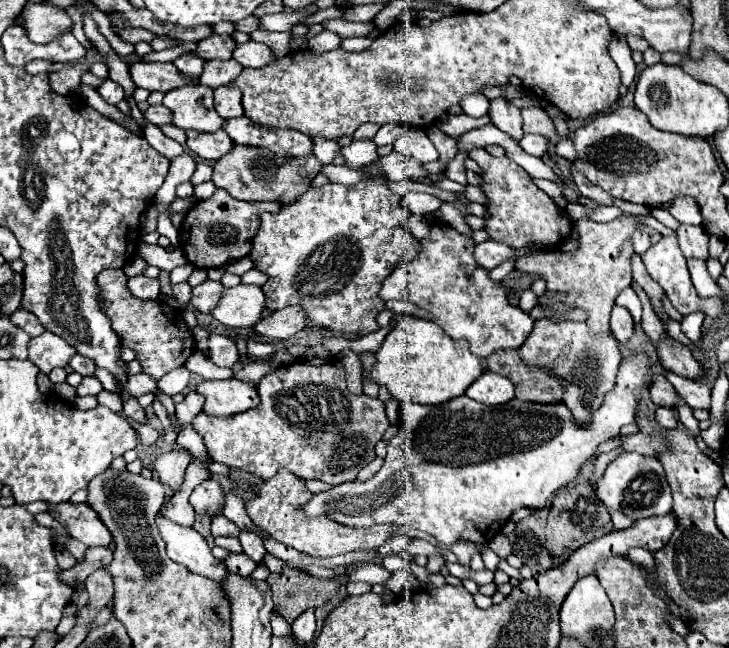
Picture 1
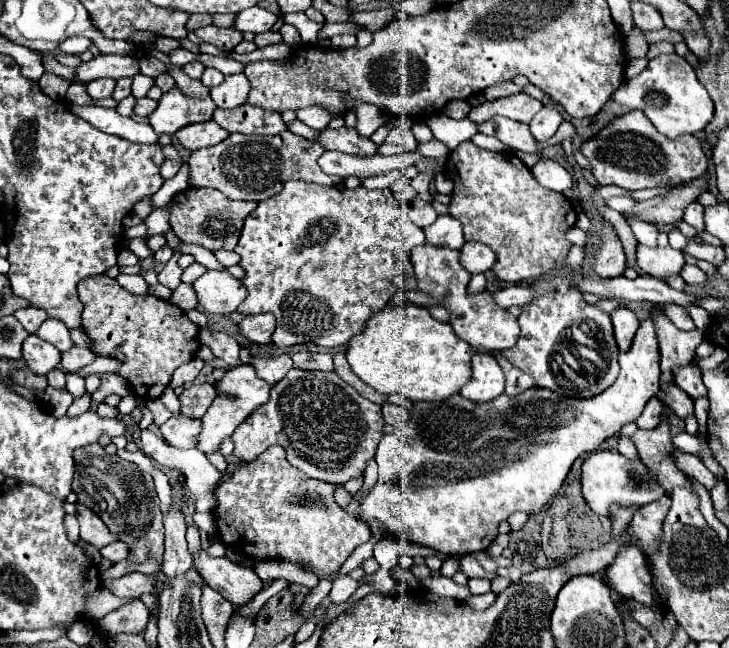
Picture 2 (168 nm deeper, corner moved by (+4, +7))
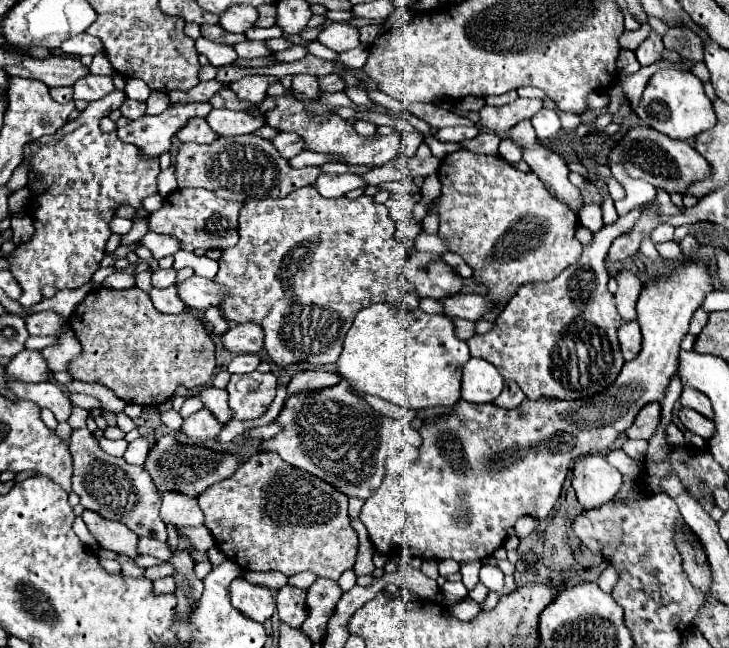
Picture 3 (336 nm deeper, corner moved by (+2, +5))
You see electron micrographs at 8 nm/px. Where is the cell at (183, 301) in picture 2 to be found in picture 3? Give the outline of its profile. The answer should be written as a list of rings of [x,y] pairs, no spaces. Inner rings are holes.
[[[166,287],[166,289],[150,289],[148,291],[152,305],[160,311],[160,313],[182,313],[186,309],[186,305],[180,301],[176,287]]]

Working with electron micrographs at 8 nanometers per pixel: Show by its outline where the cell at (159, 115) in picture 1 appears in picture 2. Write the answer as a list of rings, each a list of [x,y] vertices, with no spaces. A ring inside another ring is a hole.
[[[142,97],[142,99],[138,99],[136,101],[136,107],[134,107],[134,113],[136,115],[142,115],[142,117],[148,117],[152,111],[156,111],[156,101],[152,101],[152,99],[148,99],[148,97]]]

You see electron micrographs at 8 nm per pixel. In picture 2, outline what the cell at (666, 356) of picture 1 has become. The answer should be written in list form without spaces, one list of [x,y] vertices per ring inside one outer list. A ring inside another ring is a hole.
[[[692,363],[674,369],[674,383],[682,391],[686,391],[692,399],[706,395],[706,389],[704,389],[704,383],[702,383],[702,371],[698,367],[694,367]]]

